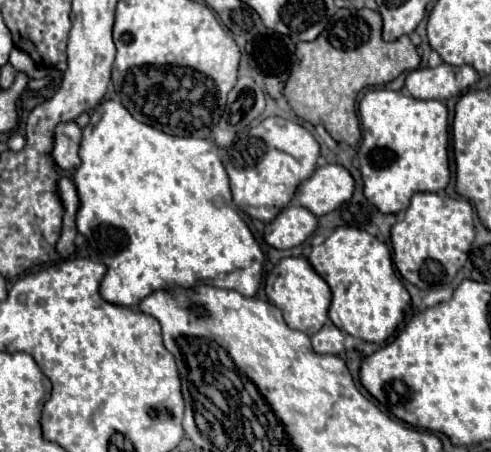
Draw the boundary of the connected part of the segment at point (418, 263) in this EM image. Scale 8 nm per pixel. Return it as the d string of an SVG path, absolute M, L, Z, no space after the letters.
M414 193L404 219L392 227L390 239L394 265L406 281L424 291L444 287L466 263L474 241L472 205L466 199L450 199L442 193Z

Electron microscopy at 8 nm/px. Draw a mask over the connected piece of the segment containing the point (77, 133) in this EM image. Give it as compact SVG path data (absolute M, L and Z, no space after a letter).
M60 123L54 129L52 157L60 169L70 171L80 165L80 157L78 157L80 139L82 139L82 131L76 123Z

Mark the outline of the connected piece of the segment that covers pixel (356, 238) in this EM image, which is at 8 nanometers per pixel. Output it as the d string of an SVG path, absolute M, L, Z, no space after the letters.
M336 227L322 245L312 247L308 255L308 263L330 285L332 303L330 303L328 317L340 331L352 337L358 337L362 341L370 341L370 343L384 343L396 331L398 323L404 319L404 309L410 303L410 295L394 271L390 249L380 239L366 233L364 229Z

